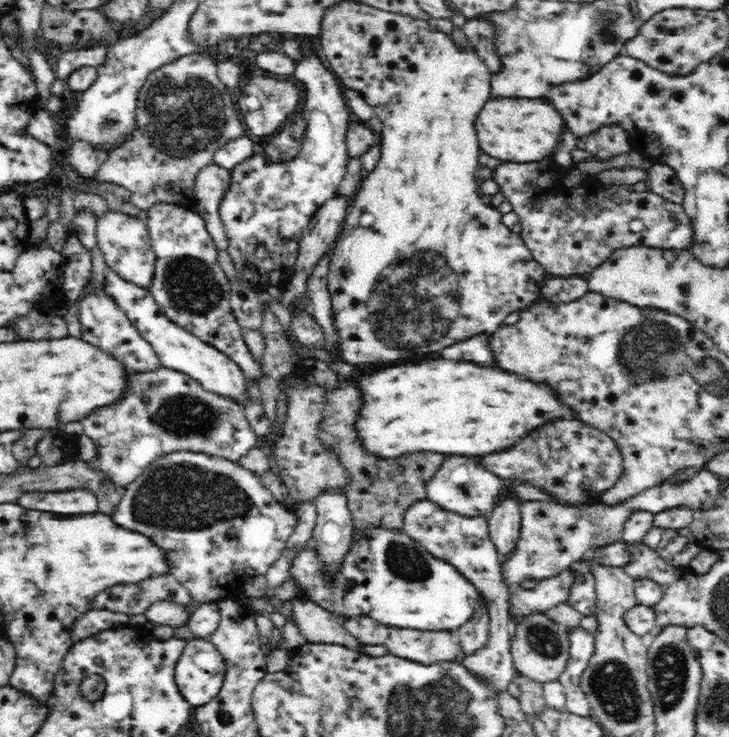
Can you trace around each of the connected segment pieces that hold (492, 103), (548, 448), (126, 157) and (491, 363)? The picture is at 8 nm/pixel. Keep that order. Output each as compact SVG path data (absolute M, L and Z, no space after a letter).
M493 97L481 106L473 122L478 146L482 153L502 163L527 163L539 161L555 150L563 120L553 108L538 98Z
M571 416L556 417L530 428L510 452L492 452L472 458L478 466L500 478L524 477L544 485L570 501L598 498L621 473L621 454L604 432Z
M199 50L192 51L162 66L147 76L142 84L138 100L138 130L118 150L109 153L94 178L116 184L131 194L131 201L138 208L154 204L152 194L158 191L167 203L188 206L193 201L190 193L196 174L213 163L213 154L228 141L244 136L243 123L236 114L234 94L217 75L216 59Z
M482 332L482 334L455 342L441 350L441 358L470 362L480 368L502 371L502 366L497 362L492 345L490 345L491 336L492 334Z

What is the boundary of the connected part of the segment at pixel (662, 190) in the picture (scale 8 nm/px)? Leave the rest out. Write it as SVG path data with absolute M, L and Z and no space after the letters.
M654 163L648 171L648 189L670 199L670 201L682 204L685 195L684 187L676 171L664 163Z

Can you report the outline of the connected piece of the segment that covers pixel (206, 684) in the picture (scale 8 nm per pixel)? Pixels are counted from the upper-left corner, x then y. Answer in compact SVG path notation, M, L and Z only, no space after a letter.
M207 639L185 640L180 656L173 666L175 683L180 694L194 708L198 708L212 702L220 692L226 667L219 650Z

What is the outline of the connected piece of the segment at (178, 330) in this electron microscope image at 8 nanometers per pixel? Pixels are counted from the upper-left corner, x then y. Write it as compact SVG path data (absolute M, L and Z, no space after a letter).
M107 264L101 292L102 295L108 296L112 303L116 303L132 322L132 325L138 328L140 335L154 347L163 366L172 370L180 370L189 376L200 379L206 389L222 395L232 395L245 404L245 396L243 396L245 373L242 368L234 360L231 360L228 354L203 342L199 336L168 318L156 303L154 295L146 287L140 283L132 282L130 279L124 279L116 269L112 269Z

